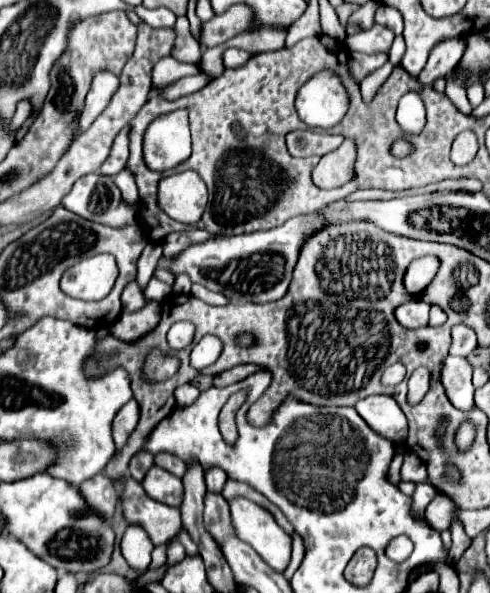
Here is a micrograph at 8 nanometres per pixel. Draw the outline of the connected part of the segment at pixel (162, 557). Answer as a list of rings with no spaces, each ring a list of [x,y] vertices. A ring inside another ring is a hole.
[[[168,543],[154,548],[153,552],[151,553],[152,561],[151,564],[149,565],[148,570],[159,568],[159,566],[162,566],[166,562],[167,545]],[[158,549],[160,549],[160,551]]]

